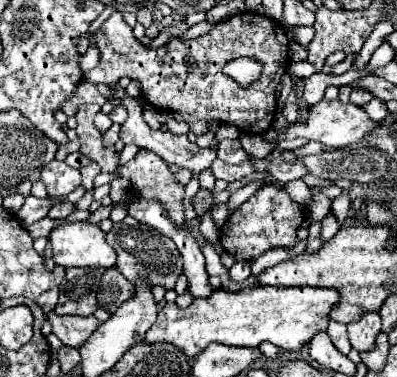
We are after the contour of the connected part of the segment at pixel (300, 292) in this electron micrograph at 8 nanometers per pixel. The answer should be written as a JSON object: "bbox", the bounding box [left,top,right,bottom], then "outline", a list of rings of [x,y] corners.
{"bbox":[145,285,339,357],"outline":[[[259,285],[255,289],[241,289],[237,293],[213,291],[209,299],[195,299],[187,309],[177,307],[175,303],[167,303],[161,311],[153,327],[145,335],[145,343],[167,341],[177,345],[187,357],[197,357],[209,343],[223,343],[233,347],[259,347],[263,341],[269,341],[281,349],[297,351],[307,345],[317,333],[323,333],[329,325],[329,313],[337,305],[339,293],[337,289],[321,289],[321,287],[271,287]]]}

